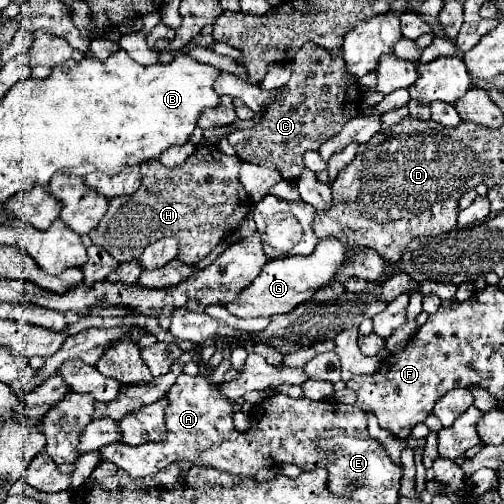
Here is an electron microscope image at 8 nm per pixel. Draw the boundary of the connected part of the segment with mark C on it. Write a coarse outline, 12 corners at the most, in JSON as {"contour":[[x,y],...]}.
{"contour":[[305,43],[261,123],[227,135],[287,181],[361,113],[361,87]]}

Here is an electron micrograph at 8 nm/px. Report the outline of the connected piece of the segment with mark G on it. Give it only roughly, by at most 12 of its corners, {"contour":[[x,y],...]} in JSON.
{"contour":[[335,237],[267,261],[225,303],[241,319],[289,313],[345,263]]}

